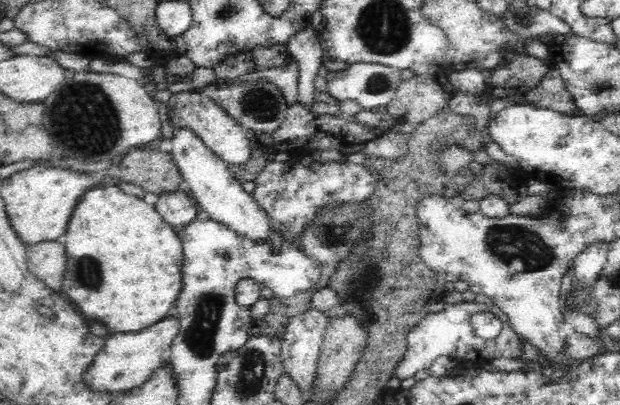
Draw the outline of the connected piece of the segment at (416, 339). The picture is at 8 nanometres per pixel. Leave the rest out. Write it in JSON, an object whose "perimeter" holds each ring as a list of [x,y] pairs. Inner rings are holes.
{"perimeter":[[[456,302],[456,304],[447,304],[444,310],[436,313],[428,313],[425,317],[418,321],[418,324],[412,328],[407,335],[408,350],[404,354],[404,360],[398,364],[396,368],[396,378],[403,380],[414,376],[419,370],[426,370],[432,362],[439,356],[450,356],[460,362],[475,361],[482,357],[482,360],[490,360],[500,355],[504,355],[509,359],[518,359],[522,356],[523,340],[512,330],[507,323],[506,316],[496,304],[471,302]],[[491,312],[498,321],[499,337],[497,340],[486,340],[476,335],[474,327],[472,327],[471,318],[474,314]]]}

